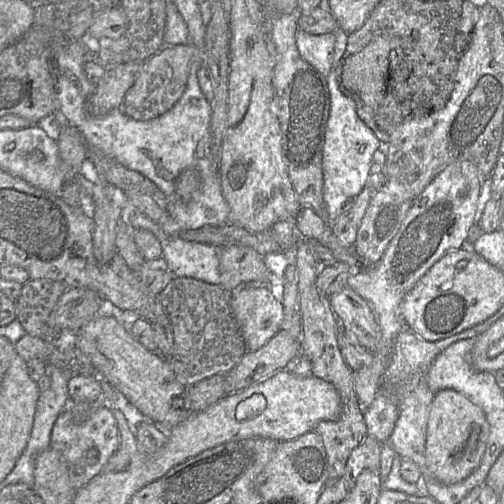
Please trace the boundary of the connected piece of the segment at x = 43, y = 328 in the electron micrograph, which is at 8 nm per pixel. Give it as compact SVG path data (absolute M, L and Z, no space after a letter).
M31 279L22 284L15 301L16 316L26 333L47 342L55 342L62 329L50 327L48 317L67 286L48 279Z

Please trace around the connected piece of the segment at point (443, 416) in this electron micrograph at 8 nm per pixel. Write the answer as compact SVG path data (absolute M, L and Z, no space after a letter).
M451 389L435 393L427 424L425 457L429 474L451 485L466 479L480 464L489 437L489 424L482 409L465 395Z

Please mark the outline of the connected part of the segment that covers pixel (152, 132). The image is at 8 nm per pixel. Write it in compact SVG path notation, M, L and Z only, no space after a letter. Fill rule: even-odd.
M50 39L48 46L55 78L57 111L80 131L86 146L105 154L130 170L141 173L153 182L168 198L167 216L175 224L180 225L181 230L196 230L204 226L219 226L230 222L230 208L223 196L220 183L219 163L211 150L211 105L202 93L197 77L199 69L203 66L201 57L192 59L186 89L178 102L165 114L151 120L139 121L127 116L121 108L117 108L103 117L96 118L89 115L86 108L86 101L95 89L95 85L87 79L84 72L83 65L88 58L86 48L78 41L68 42L65 45L54 45ZM187 168L197 169L202 179L200 191L196 198L189 202L183 201L175 190L176 178Z

